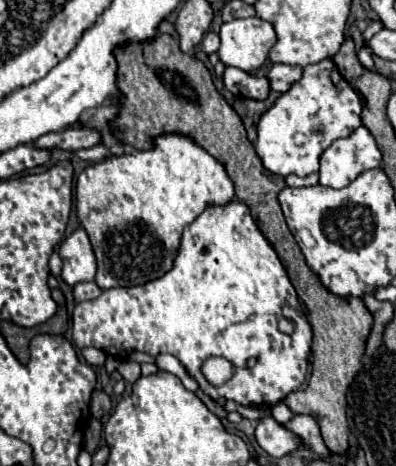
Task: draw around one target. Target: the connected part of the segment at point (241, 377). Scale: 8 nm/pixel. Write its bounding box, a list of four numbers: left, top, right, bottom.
[72,200,312,406]

